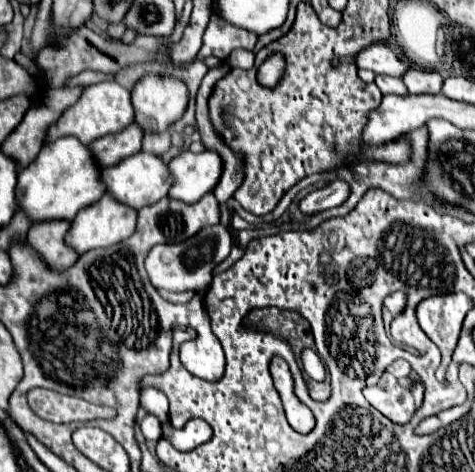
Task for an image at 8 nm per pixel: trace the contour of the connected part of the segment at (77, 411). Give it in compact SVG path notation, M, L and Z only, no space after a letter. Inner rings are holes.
M33 388L27 398L31 410L49 422L87 422L95 418L95 404L77 396L67 396L47 388Z

